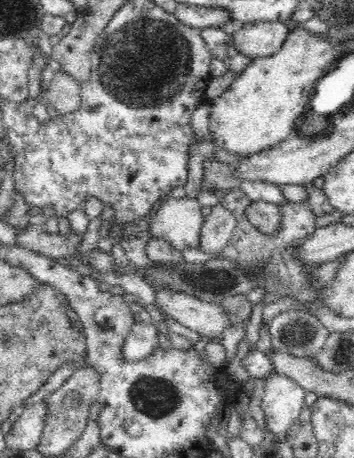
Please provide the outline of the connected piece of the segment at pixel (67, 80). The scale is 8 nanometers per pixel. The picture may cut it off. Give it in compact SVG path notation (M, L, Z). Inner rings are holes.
M57 70L47 90L47 100L62 116L81 106L81 85L63 70Z

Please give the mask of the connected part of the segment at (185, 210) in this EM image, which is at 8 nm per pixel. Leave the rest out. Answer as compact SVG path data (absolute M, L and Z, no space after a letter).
M172 194L153 214L150 236L165 238L178 250L199 248L205 222L196 198Z

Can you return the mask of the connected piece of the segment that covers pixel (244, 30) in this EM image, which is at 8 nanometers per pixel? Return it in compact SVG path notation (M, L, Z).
M280 21L260 22L236 26L232 37L237 52L253 59L280 52L290 31L290 27Z

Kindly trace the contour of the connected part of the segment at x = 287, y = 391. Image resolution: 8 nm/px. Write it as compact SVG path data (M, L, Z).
M278 374L268 375L265 387L258 389L262 395L261 408L268 428L268 441L285 441L285 432L302 412L307 390L292 377Z

